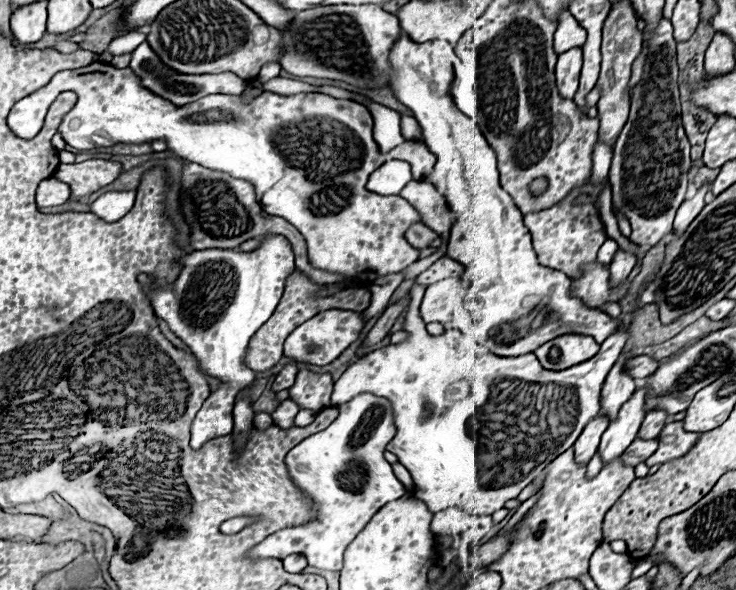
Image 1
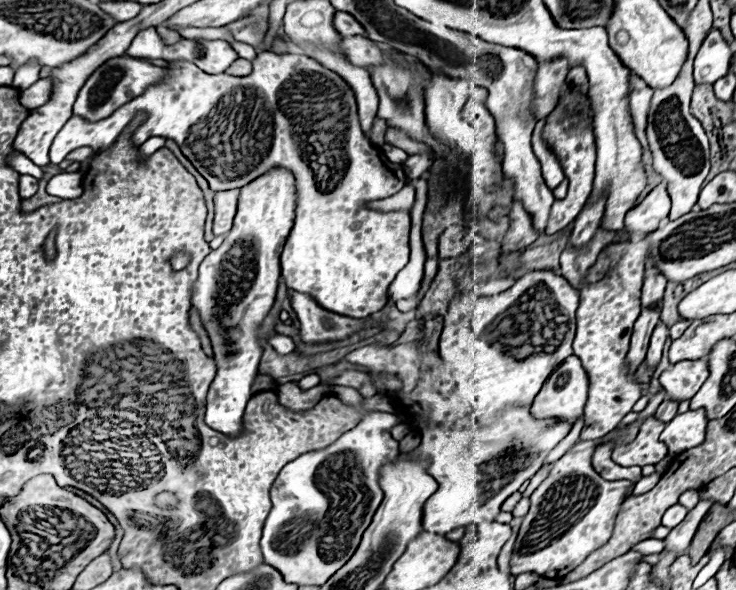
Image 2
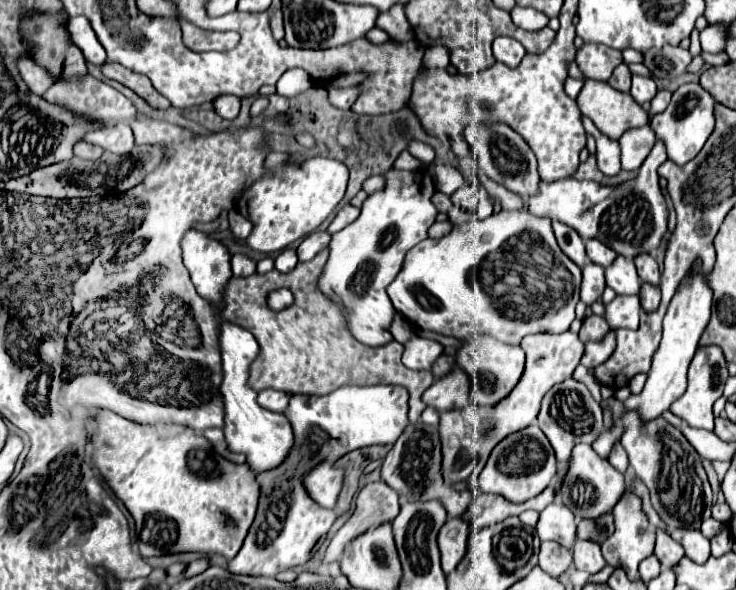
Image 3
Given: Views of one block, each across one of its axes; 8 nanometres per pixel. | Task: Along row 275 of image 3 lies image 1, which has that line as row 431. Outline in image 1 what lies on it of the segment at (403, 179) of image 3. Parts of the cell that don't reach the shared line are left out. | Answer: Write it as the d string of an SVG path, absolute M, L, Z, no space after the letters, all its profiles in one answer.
M366 392L342 404L338 410L340 416L324 432L312 434L286 456L290 476L298 488L318 504L318 520L270 534L256 544L256 548L246 552L248 560L282 560L290 554L304 554L310 566L342 570L348 544L366 528L368 520L386 502L398 500L406 494L404 486L394 476L392 466L384 458L388 442L396 436L392 402Z

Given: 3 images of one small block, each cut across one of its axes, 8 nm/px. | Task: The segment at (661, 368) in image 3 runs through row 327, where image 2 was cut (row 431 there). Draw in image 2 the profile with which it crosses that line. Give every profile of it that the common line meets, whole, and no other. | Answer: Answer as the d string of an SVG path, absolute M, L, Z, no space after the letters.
M704 408L688 410L684 414L674 416L666 424L664 432L660 434L660 440L668 444L668 450L672 454L680 454L680 452L684 452L688 448L696 448L704 442L706 424L708 424L708 418L706 418Z

